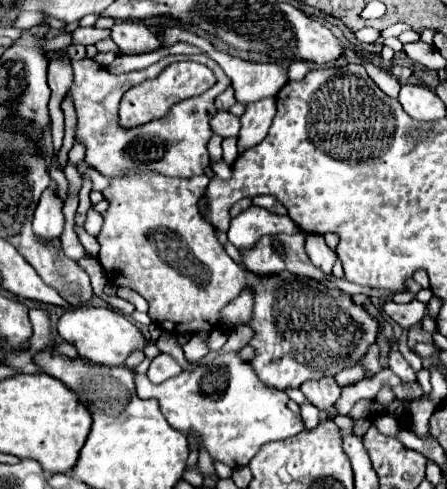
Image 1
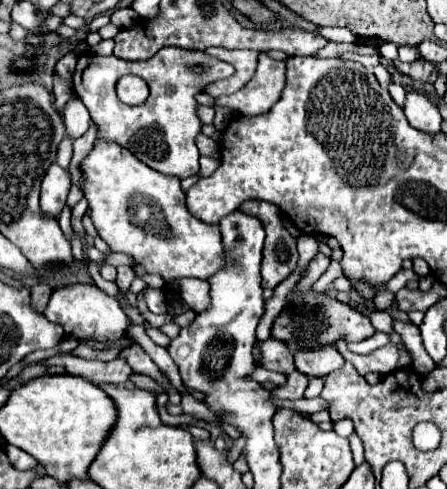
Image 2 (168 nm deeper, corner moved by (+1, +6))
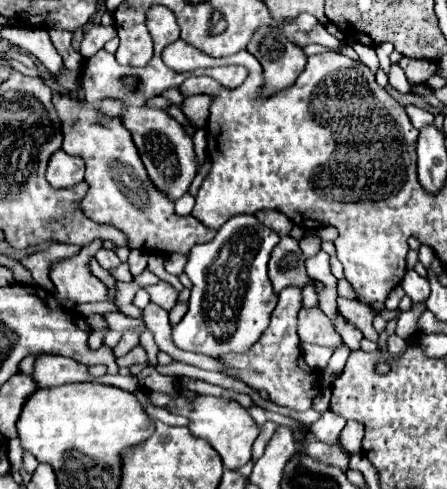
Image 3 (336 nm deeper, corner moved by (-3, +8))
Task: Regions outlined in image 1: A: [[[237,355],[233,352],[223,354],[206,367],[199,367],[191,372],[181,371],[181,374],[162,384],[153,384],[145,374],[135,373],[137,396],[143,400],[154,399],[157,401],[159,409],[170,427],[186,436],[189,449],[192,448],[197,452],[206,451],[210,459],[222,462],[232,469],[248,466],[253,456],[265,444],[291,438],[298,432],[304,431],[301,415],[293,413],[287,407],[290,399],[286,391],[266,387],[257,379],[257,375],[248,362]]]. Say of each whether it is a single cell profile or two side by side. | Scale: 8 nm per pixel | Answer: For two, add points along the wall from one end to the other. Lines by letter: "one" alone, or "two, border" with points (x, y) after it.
A: one

